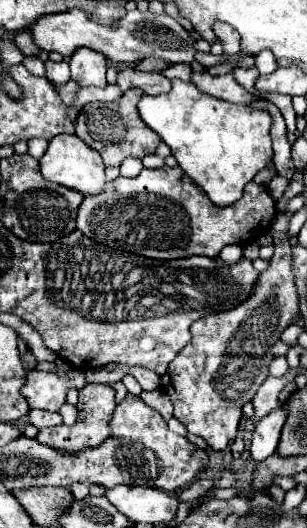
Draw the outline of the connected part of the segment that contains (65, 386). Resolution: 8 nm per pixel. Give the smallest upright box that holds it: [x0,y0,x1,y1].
[23,370,85,412]

